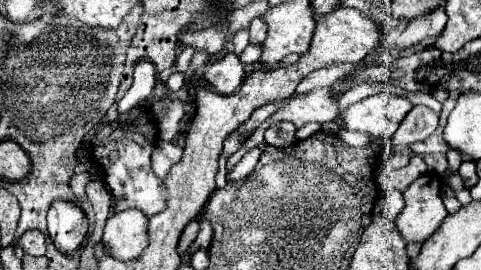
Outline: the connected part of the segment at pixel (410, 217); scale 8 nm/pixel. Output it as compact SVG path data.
M422 174L404 192L404 208L398 214L398 232L406 242L424 242L448 216L440 198L442 180L438 174Z

